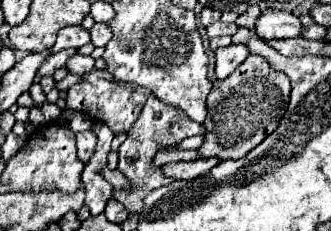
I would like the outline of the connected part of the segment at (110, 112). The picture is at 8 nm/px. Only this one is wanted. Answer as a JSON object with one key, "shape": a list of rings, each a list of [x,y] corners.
{"shape":[[[94,69],[94,71],[86,73],[80,79],[80,83],[76,83],[76,85],[72,85],[68,89],[66,103],[68,103],[68,109],[76,109],[76,111],[82,111],[82,113],[88,113],[92,119],[105,123],[116,135],[130,131],[130,127],[138,119],[138,115],[140,115],[140,111],[142,111],[142,107],[144,107],[148,97],[150,97],[148,89],[132,85],[132,83],[118,83],[108,71]]]}

